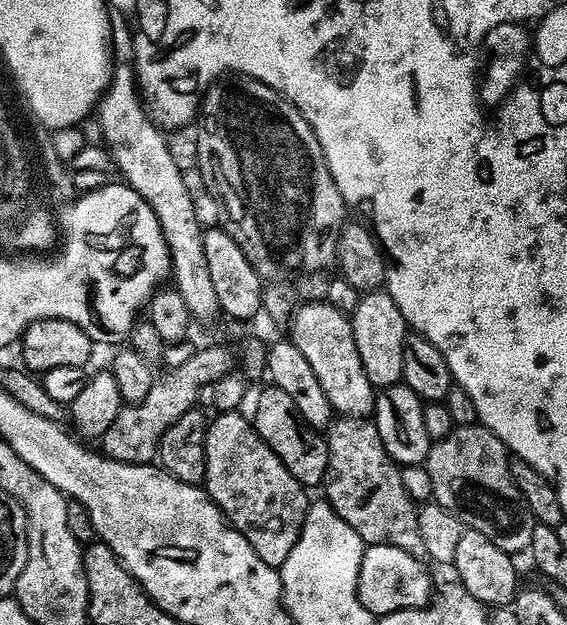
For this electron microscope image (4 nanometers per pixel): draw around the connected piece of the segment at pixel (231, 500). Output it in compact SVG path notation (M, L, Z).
M220 411L213 416L208 422L208 430L206 431L206 475L204 476L203 488L206 490L212 502L221 509L224 513L228 524L234 526L239 533L246 539L246 543L250 543L250 547L254 547L254 551L258 555L258 559L262 559L262 563L279 567L286 563L286 555L290 555L290 551L294 547L294 543L298 543L298 535L304 526L304 516L310 504L310 497L307 497L305 486L298 483L298 479L294 479L294 475L290 475L290 471L286 471L286 467L282 463L282 459L278 459L278 455L274 455L274 451L270 451L270 447L266 447L259 435L256 433L256 428L252 426L251 420L247 416L243 417L243 412L240 411Z

